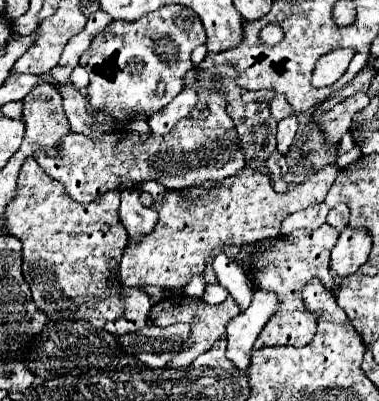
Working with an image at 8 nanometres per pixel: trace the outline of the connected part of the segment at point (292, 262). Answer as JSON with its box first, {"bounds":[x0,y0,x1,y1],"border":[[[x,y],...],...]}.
{"bounds":[245,222,339,350],"border":[[[327,222],[315,230],[295,230],[289,236],[279,238],[275,242],[275,248],[271,248],[267,256],[255,256],[253,266],[247,264],[245,272],[249,280],[253,280],[255,286],[263,290],[273,290],[279,296],[279,310],[261,330],[253,350],[261,350],[267,346],[307,346],[311,342],[317,332],[317,314],[305,308],[301,292],[309,280],[319,278],[323,286],[335,294],[337,286],[329,268],[329,252],[335,246],[337,236],[339,230]]]}

